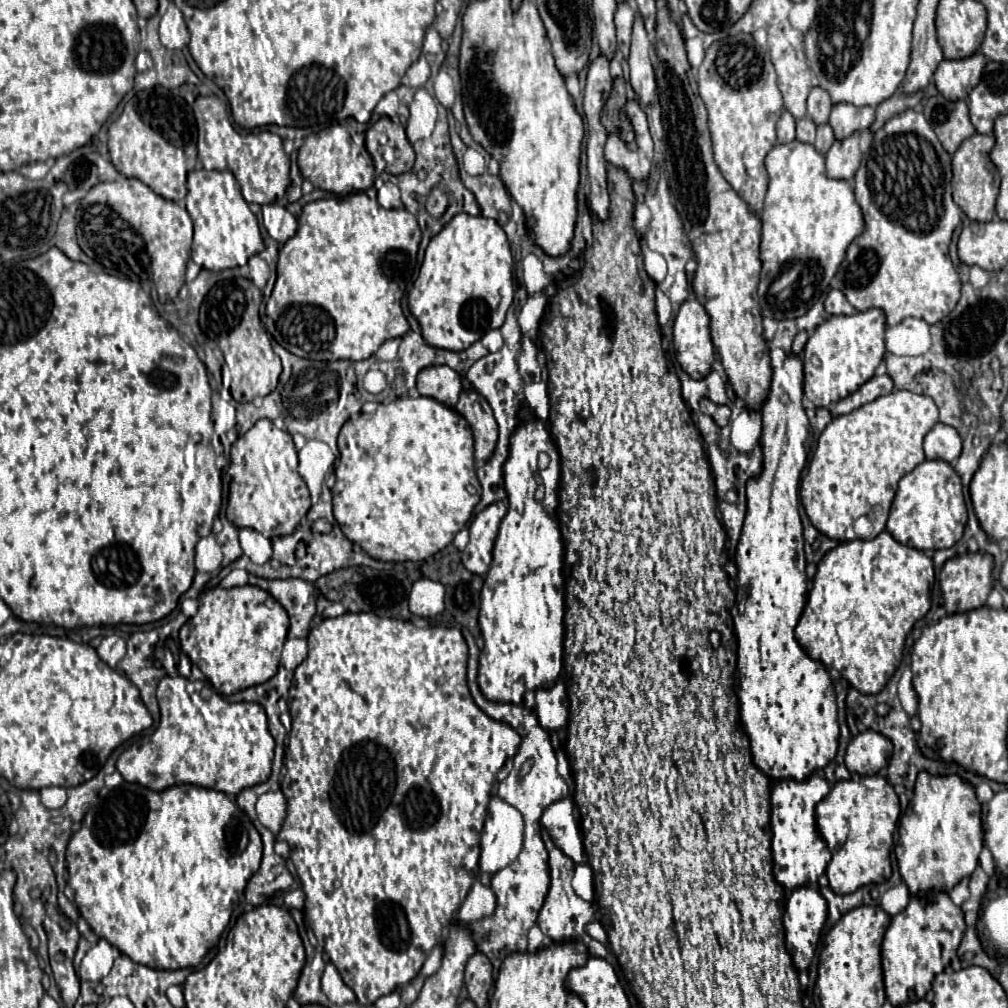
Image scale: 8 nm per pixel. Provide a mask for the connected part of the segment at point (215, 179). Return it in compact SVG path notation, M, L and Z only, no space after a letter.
M205 168L187 174L187 212L193 218L195 236L191 258L201 268L221 272L235 266L245 266L247 260L263 250L263 240L255 214L249 210L239 184L231 172L209 172Z

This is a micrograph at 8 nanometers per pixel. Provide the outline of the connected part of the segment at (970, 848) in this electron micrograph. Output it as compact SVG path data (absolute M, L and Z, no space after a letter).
M919 772L913 788L911 806L899 822L899 840L895 856L903 882L911 894L925 894L929 890L949 892L959 880L973 874L983 848L981 802L975 788L959 774L933 776Z

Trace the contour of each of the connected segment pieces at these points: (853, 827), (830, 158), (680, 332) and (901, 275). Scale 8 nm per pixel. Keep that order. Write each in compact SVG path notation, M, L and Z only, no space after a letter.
M881 774L833 784L833 790L817 806L817 826L833 854L825 874L835 894L851 894L865 884L881 884L891 878L889 856L899 814L899 798Z
M859 134L835 142L831 150L825 156L827 164L827 176L835 180L851 180L855 176L855 170L861 162L861 150L859 150Z
M687 300L679 308L673 330L675 356L691 378L705 378L713 368L713 342L709 334L709 316L697 300Z
M905 110L875 132L863 168L865 174L855 176L855 200L863 212L865 230L847 248L833 284L857 310L885 310L887 326L895 326L909 316L935 324L955 308L961 290L959 274L949 258L953 230L961 222L961 208L951 198L951 156L943 150L925 116L917 110Z

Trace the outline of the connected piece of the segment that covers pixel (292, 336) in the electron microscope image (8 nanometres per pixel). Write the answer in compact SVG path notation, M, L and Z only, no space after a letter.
M366 192L339 198L323 198L303 206L299 230L279 250L277 282L265 310L265 330L277 344L295 356L311 360L367 360L391 338L403 336L409 322L401 310L401 298L417 266L421 230L417 218L405 208L385 210Z

